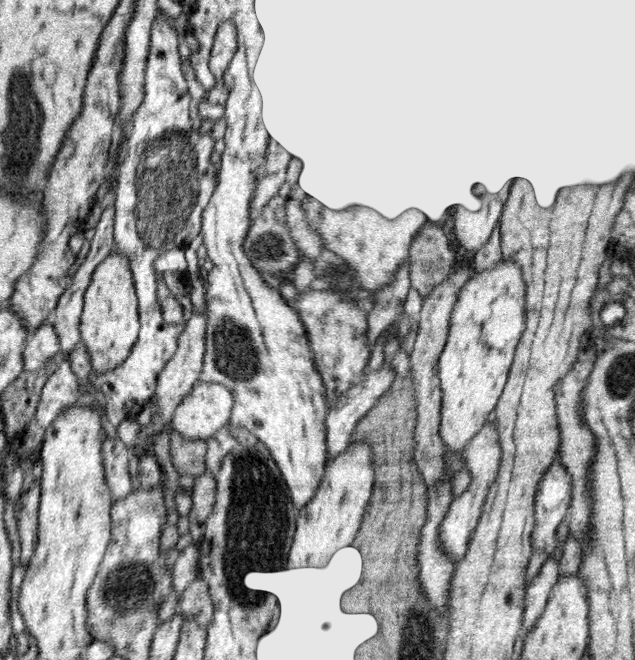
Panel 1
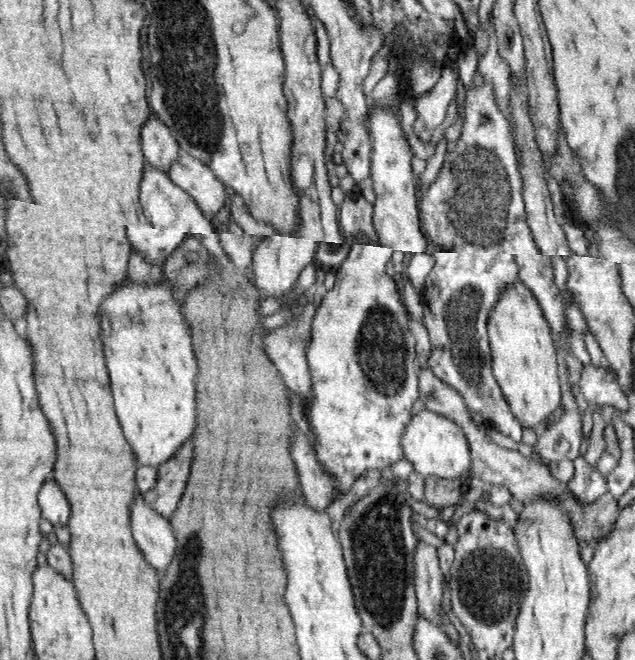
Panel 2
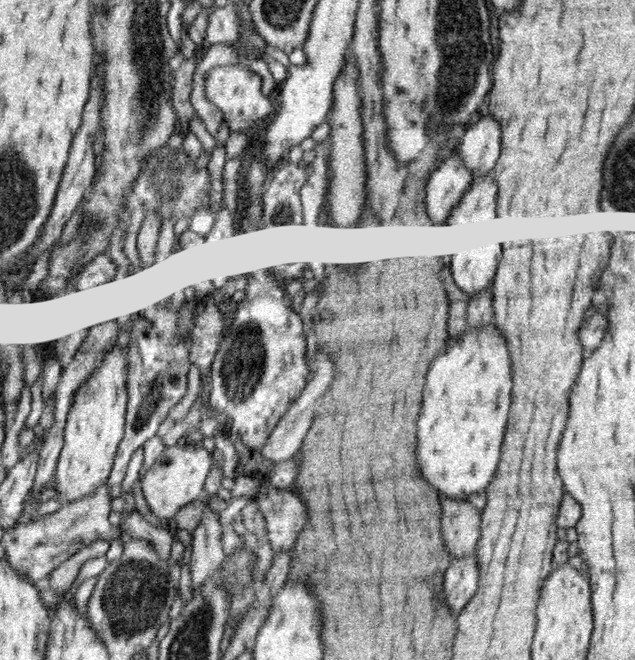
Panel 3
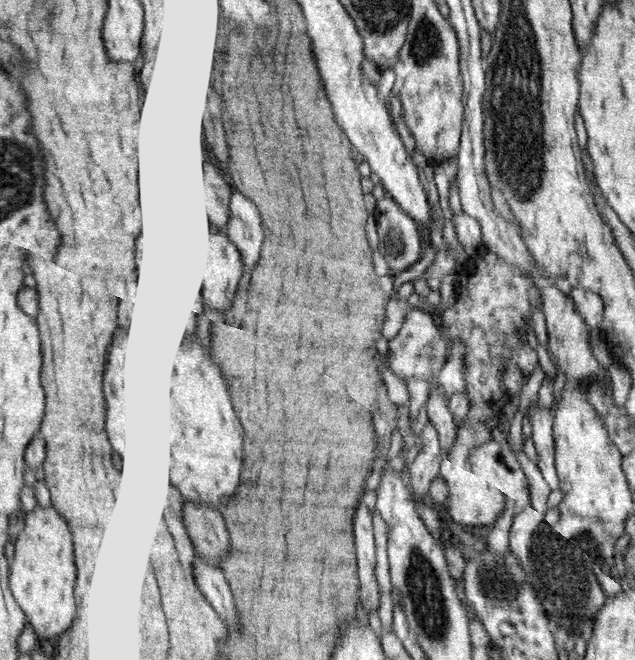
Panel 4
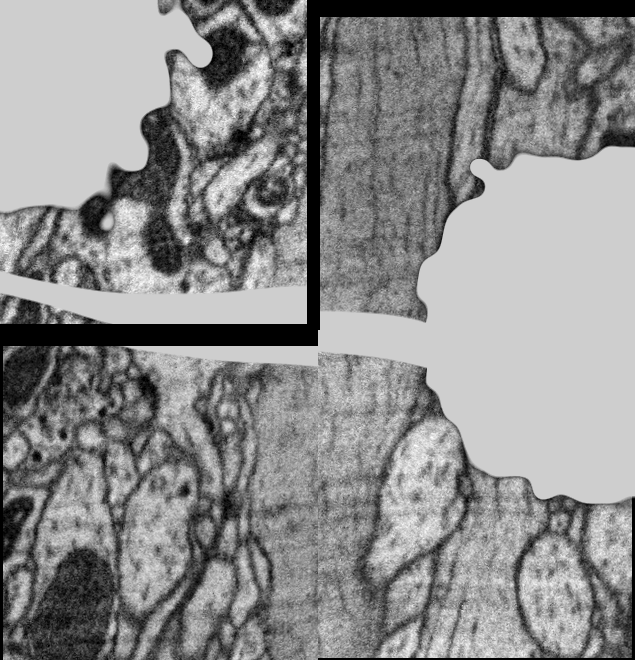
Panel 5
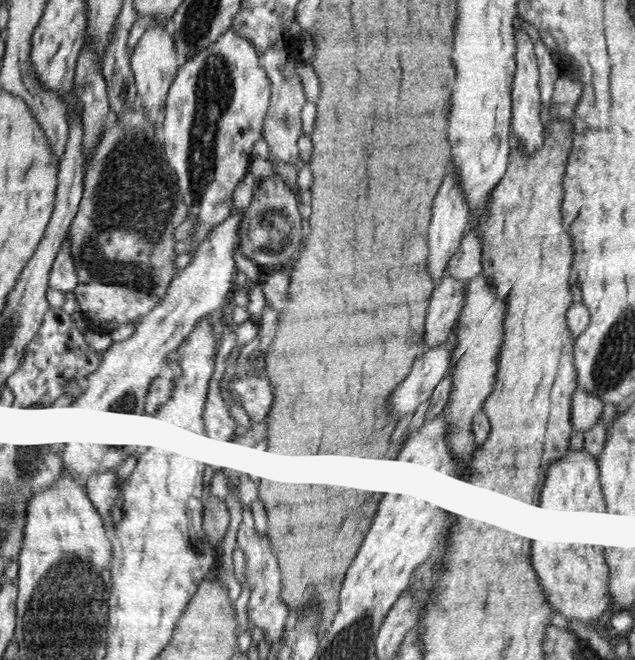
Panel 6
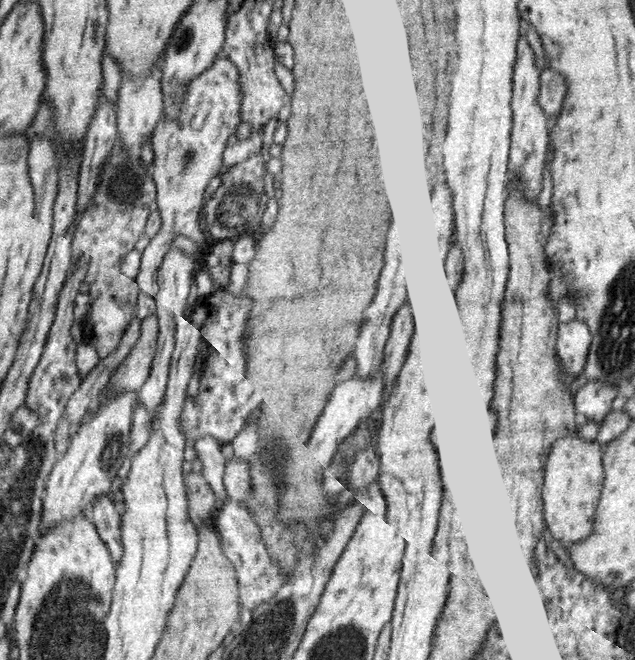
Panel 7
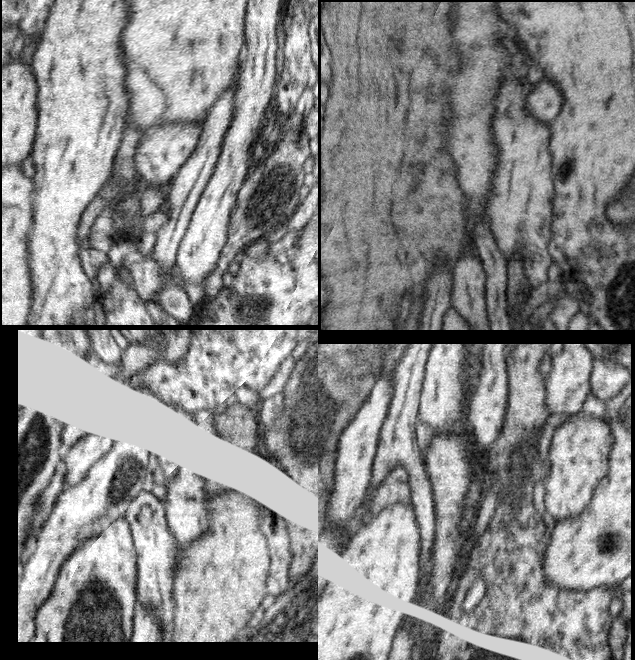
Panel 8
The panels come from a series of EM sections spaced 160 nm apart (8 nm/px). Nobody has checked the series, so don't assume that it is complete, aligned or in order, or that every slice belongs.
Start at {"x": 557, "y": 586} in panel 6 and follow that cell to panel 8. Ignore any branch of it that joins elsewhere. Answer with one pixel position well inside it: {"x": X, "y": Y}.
{"x": 580, "y": 450}

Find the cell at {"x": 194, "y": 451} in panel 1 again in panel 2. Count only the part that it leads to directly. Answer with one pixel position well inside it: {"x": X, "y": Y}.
{"x": 438, "y": 493}

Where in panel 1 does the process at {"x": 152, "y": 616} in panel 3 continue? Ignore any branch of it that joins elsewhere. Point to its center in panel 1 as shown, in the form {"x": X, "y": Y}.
{"x": 127, "y": 593}

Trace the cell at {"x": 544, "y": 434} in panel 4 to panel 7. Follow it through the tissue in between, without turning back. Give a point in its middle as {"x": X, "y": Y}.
{"x": 106, "y": 519}

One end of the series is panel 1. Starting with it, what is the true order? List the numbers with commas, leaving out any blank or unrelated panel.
1, 2, 3, 4, 5, 6, 7, 8

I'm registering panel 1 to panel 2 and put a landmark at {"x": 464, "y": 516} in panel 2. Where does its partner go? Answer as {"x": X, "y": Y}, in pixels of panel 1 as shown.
{"x": 165, "y": 500}

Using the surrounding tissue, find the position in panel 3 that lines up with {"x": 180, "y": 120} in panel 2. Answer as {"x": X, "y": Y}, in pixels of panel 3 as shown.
{"x": 466, "y": 103}

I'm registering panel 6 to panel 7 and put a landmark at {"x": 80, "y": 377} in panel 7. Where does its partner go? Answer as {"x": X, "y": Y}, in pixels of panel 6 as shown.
{"x": 79, "y": 354}

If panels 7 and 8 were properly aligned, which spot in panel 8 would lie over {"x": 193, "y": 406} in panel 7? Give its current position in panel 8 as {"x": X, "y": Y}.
{"x": 227, "y": 373}

